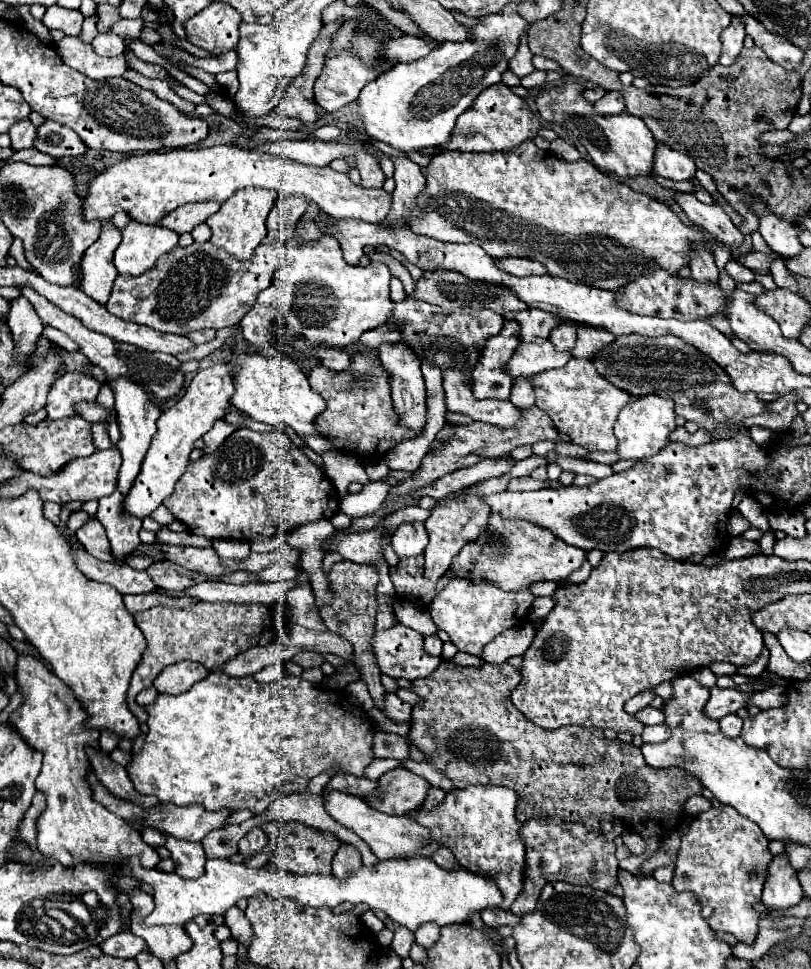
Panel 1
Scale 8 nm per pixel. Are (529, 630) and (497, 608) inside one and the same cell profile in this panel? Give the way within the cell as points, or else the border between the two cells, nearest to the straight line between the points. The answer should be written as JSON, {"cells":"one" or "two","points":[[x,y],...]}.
{"cells":"two","points":[[480,657],[483,654],[484,648],[501,633],[518,627],[521,623],[525,623],[528,620]]}

